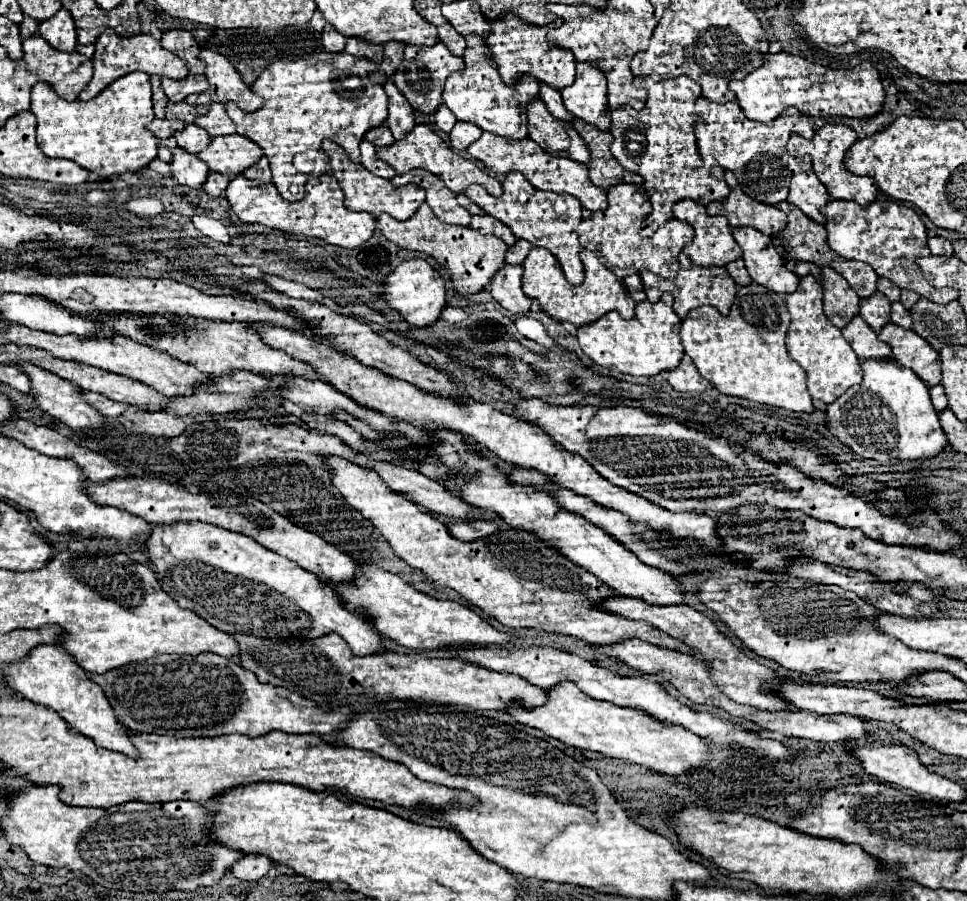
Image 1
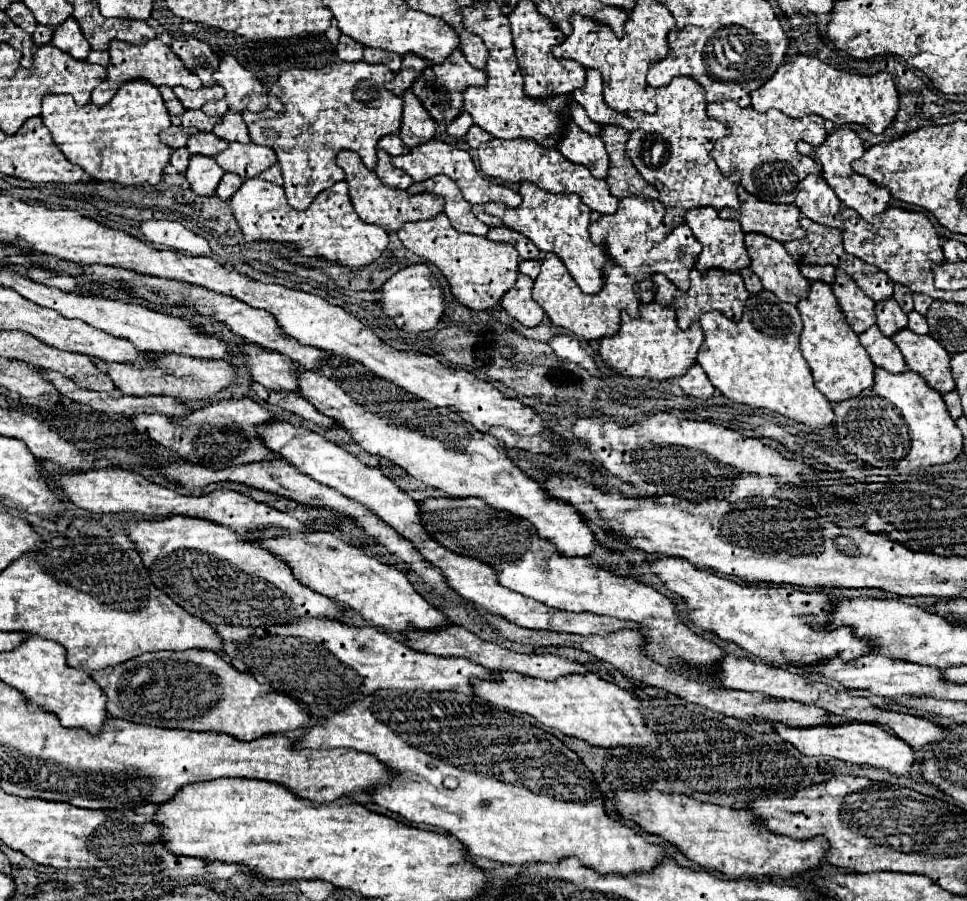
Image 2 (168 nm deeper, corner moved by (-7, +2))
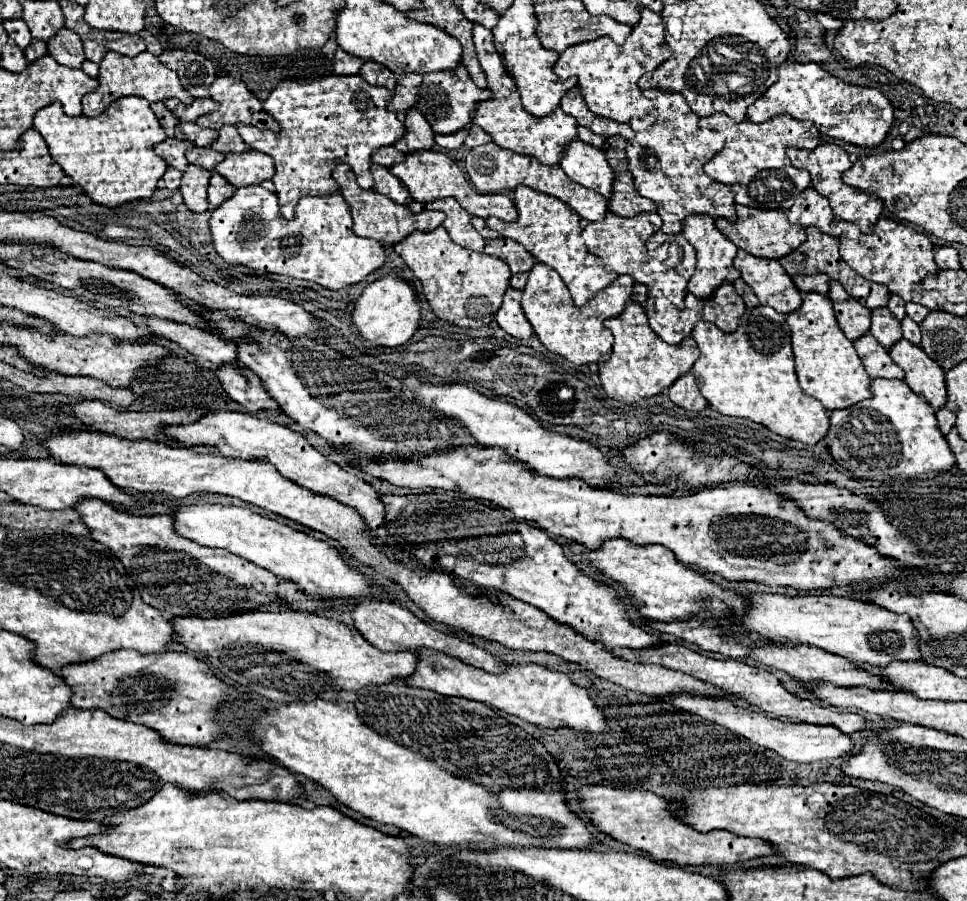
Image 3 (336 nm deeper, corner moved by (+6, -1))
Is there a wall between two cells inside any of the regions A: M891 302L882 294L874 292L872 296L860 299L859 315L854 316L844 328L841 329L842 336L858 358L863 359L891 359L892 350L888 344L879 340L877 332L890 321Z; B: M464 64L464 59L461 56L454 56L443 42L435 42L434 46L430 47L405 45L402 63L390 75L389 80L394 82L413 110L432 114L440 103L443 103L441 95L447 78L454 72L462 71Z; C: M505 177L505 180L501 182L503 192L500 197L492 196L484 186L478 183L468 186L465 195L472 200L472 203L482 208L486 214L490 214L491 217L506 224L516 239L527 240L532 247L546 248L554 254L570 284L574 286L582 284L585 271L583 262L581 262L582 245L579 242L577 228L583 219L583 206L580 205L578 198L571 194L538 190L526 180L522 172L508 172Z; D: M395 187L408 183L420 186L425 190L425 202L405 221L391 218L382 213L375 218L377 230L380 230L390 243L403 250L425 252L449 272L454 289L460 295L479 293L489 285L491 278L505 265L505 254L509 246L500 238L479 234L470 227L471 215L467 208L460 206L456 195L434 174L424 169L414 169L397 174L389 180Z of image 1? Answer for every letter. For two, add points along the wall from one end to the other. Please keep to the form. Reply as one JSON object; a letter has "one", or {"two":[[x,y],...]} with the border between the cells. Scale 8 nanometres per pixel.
{"A":{"two":[[858,315],[868,324],[876,333]]},"B":"one","C":"one","D":{"two":[[425,200],[439,219],[446,223],[468,226]]}}

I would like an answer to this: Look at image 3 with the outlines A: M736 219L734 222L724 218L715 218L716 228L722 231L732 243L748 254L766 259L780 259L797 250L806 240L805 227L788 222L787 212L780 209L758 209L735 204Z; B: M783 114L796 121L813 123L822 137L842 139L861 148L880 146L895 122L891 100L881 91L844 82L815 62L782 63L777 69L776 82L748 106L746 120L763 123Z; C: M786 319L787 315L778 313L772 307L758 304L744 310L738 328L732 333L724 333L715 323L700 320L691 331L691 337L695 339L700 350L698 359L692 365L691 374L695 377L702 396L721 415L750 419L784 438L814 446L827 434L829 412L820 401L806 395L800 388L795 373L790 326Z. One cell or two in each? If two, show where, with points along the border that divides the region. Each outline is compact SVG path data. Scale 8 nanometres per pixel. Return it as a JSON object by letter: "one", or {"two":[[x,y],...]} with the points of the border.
{"A":"one","B":"one","C":"one"}

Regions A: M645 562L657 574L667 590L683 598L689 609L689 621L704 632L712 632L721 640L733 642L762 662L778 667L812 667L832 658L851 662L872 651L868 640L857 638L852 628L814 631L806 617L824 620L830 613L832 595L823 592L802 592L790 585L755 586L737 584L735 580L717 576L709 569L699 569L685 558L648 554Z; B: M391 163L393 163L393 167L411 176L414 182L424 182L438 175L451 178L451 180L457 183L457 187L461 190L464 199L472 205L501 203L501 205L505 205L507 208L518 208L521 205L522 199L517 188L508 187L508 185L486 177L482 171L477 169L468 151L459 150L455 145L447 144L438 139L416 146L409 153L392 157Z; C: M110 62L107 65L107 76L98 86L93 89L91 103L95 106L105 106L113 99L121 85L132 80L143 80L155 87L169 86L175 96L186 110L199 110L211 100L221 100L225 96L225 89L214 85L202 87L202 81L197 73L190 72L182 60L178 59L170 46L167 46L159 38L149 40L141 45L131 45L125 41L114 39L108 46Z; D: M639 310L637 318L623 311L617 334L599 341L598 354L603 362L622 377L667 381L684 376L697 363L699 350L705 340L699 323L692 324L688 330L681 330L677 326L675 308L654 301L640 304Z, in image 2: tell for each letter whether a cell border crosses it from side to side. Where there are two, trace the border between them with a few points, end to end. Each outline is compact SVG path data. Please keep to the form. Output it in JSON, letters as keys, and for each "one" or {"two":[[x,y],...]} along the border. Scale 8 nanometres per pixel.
{"A":"one","B":"one","C":{"two":[[202,87],[189,89],[177,85],[172,88]]},"D":"one"}

